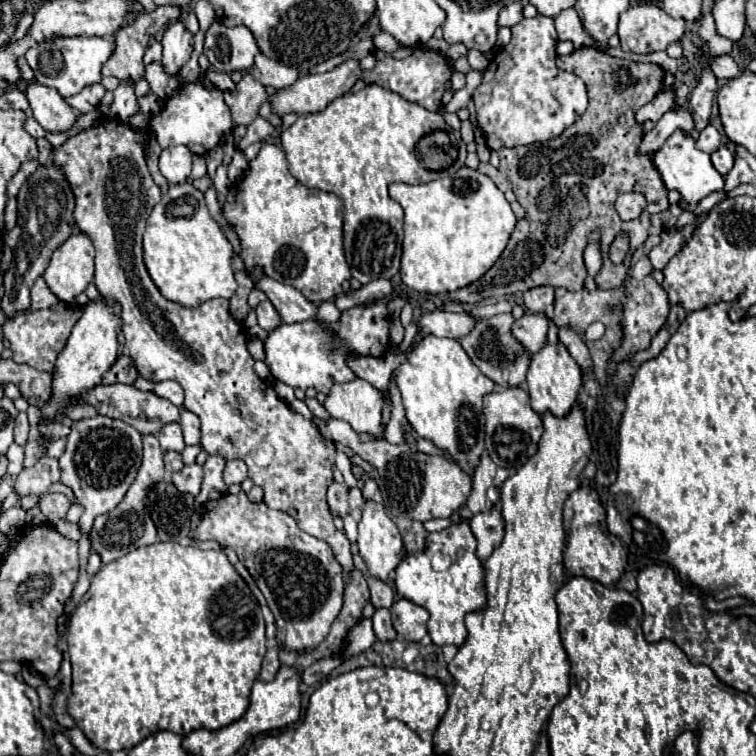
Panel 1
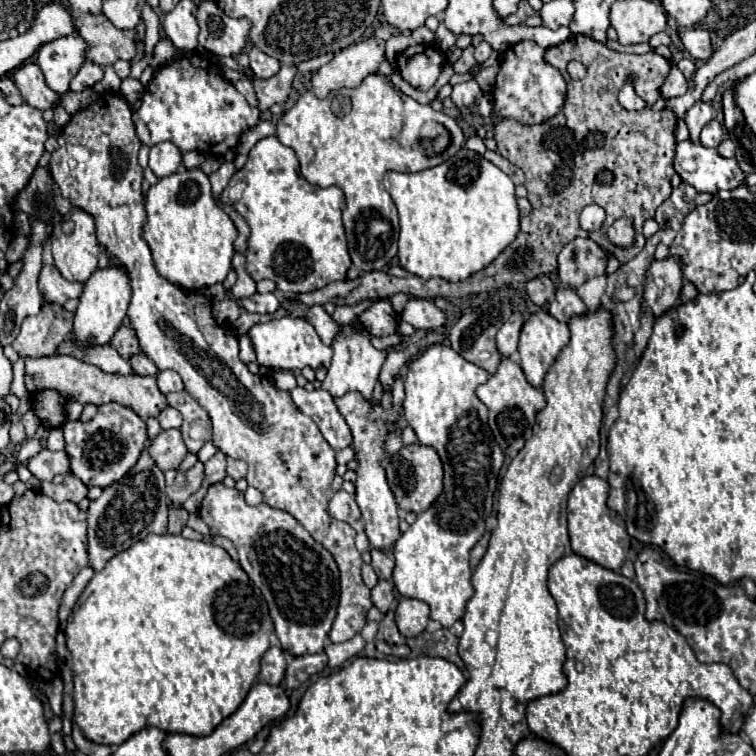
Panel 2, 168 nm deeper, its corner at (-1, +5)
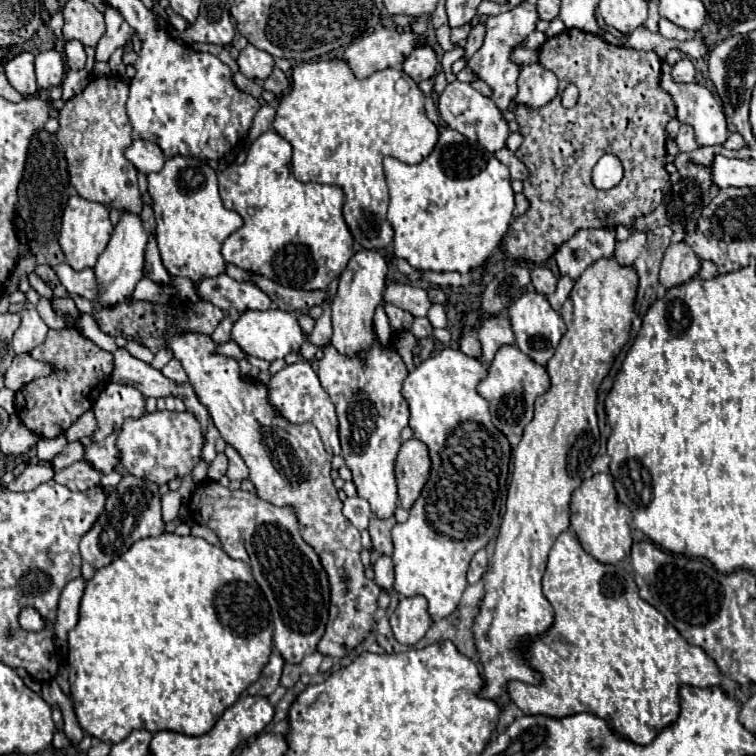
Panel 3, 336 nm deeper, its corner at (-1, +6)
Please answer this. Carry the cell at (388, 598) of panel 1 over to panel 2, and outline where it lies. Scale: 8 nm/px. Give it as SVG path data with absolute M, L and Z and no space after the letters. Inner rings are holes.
M371 550L371 554L373 554L371 566L373 566L375 574L379 576L379 580L391 580L393 578L391 576L393 574L393 566L395 566L393 556L387 554L387 552L379 552L379 550Z

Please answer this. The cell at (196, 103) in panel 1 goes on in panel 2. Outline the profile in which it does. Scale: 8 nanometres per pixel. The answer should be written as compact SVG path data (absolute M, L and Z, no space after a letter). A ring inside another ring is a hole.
M189 56L183 58L183 64L169 62L155 72L155 78L145 86L141 96L141 108L133 114L133 122L137 128L137 136L143 144L155 146L159 142L173 142L181 152L197 150L209 156L223 156L227 150L233 150L239 142L239 136L253 128L259 122L259 110L249 106L247 100L233 88L231 82L225 82L217 64L211 64L203 58L197 58L197 64L191 62Z

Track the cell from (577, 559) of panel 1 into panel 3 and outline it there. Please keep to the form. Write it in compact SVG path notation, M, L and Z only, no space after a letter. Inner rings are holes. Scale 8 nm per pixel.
M609 473L585 479L571 497L571 527L583 549L599 563L619 563L631 551L631 511L617 499Z

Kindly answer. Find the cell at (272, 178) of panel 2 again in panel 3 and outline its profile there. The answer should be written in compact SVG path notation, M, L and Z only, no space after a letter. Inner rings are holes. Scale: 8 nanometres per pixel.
M273 129L259 135L251 143L243 165L229 165L219 175L219 191L223 205L237 211L245 219L245 225L223 241L223 257L227 263L233 263L245 271L261 273L283 287L313 291L327 289L327 285L341 275L343 267L347 267L351 255L355 253L353 235L341 213L345 201L343 191L335 185L297 181L291 173L291 145Z

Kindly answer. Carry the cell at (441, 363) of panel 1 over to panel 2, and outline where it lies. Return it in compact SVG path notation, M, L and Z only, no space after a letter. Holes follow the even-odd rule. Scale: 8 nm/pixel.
M437 342L419 350L419 354L409 362L405 374L405 420L415 430L421 444L431 446L439 452L445 466L445 490L443 496L395 542L395 570L393 582L401 596L423 600L431 606L431 618L441 622L443 628L451 628L457 620L463 618L465 604L471 598L471 566L469 552L485 532L485 518L493 510L493 494L497 488L499 470L503 464L503 450L495 444L489 424L487 408L477 398L475 388L485 384L489 374L457 354L449 344Z

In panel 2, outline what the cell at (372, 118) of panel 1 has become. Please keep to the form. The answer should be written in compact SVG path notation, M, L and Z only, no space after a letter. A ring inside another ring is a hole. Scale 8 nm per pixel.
M379 74L367 76L361 86L357 88L341 88L331 92L325 100L317 100L311 90L303 92L295 106L285 112L277 122L277 138L281 144L295 150L301 166L301 174L307 182L317 184L321 188L327 186L339 186L345 196L345 208L342 213L342 221L347 232L347 244L349 244L349 256L353 260L353 266L365 274L373 270L383 270L395 256L397 256L397 240L399 240L399 218L397 218L397 206L393 198L383 188L385 172L421 172L433 166L439 166L447 162L459 148L465 146L465 134L461 126L447 114L435 112L429 104L419 104L417 100L405 96L399 92L387 78ZM427 120L437 120L449 132L453 132L453 152L449 150L439 156L425 156L419 154L419 130Z

